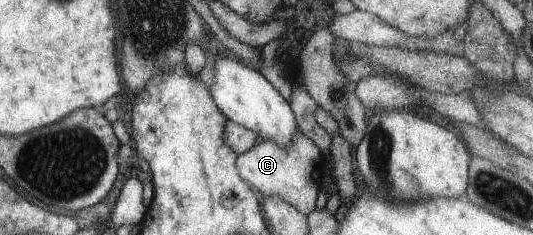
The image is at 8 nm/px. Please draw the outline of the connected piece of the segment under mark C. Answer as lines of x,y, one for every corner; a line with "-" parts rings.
300,128
286,146
278,146
274,138
268,138
260,140
248,152
236,156
238,175
259,197
280,196
304,216
310,215
316,208
316,199
323,180
323,164
324,158
318,146

